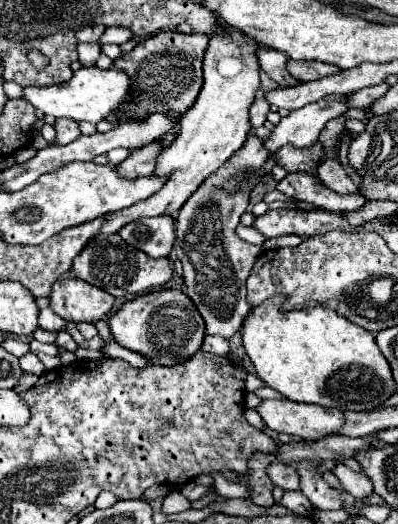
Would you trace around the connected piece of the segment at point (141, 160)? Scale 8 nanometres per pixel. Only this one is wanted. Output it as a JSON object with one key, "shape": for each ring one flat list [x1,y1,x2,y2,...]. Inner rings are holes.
{"shape":[[153,141,151,145,137,149,131,157,127,157,117,167,117,171,123,177,145,177,145,175,151,175,155,171,155,167,157,167,157,157,161,155,161,151,165,147,167,145,163,145,161,141]]}

